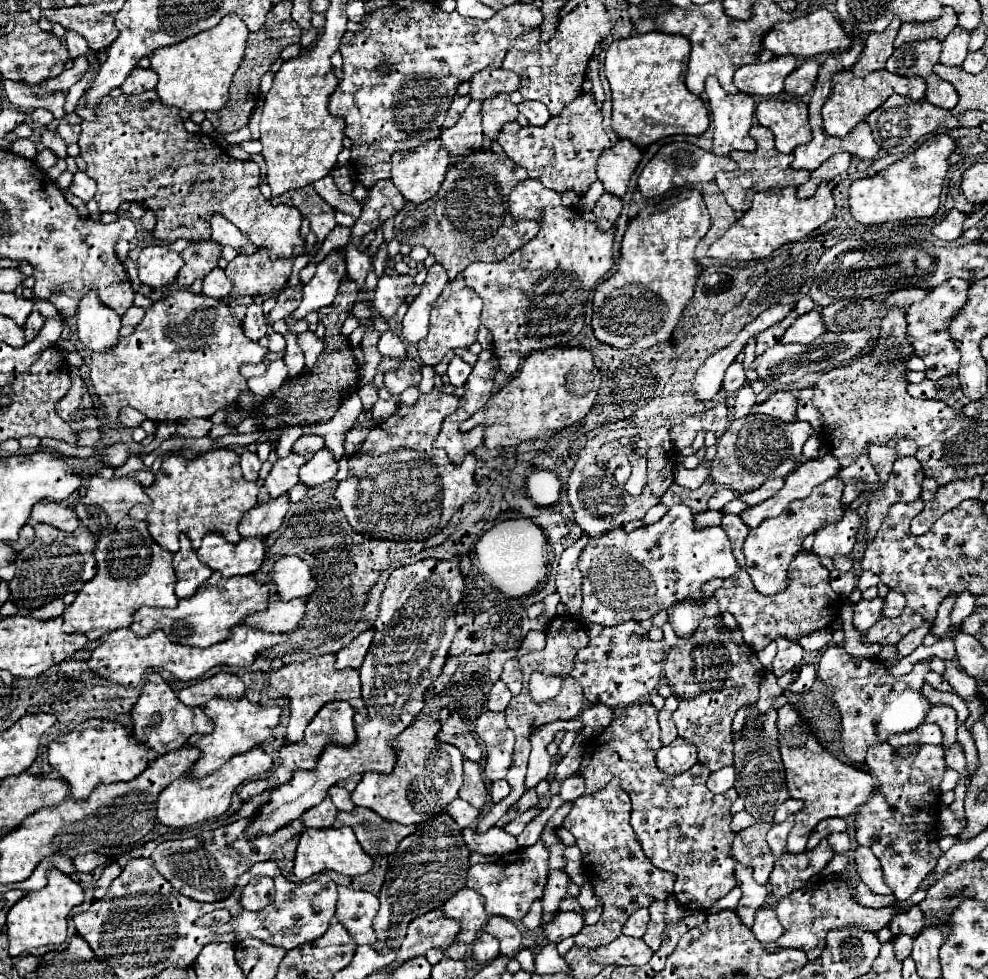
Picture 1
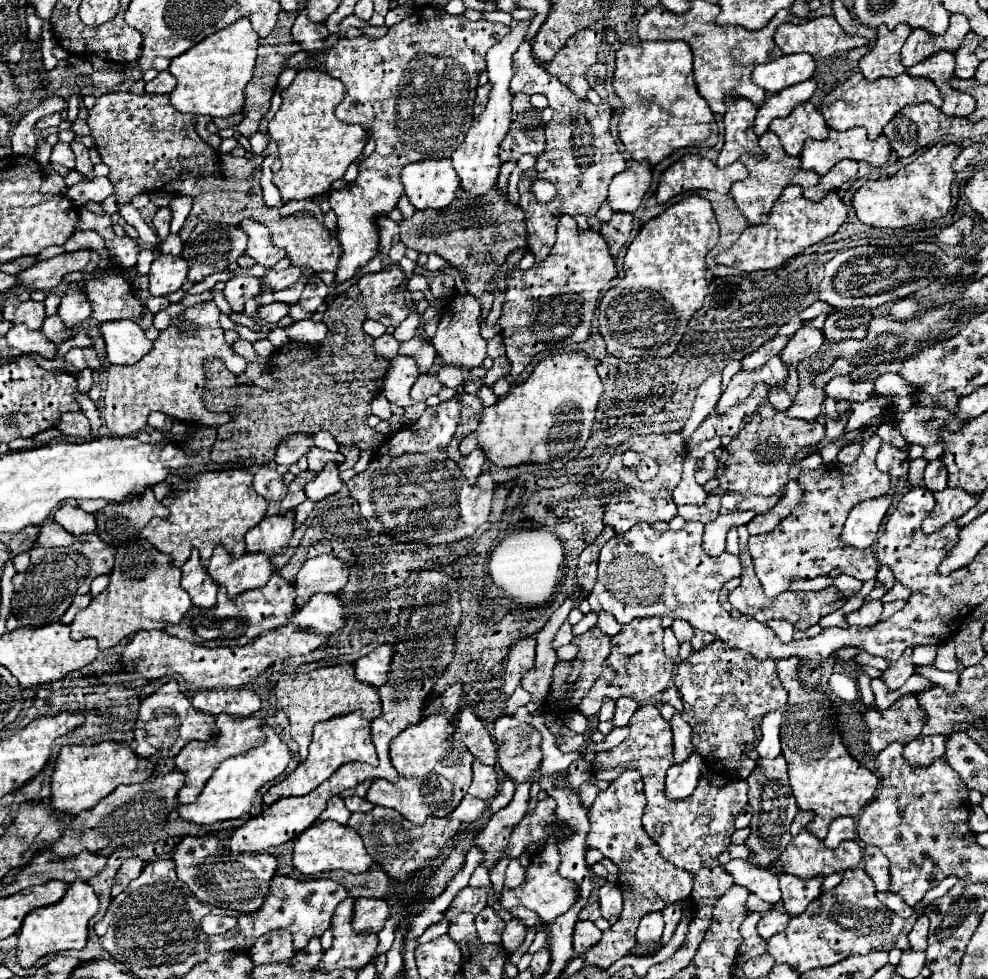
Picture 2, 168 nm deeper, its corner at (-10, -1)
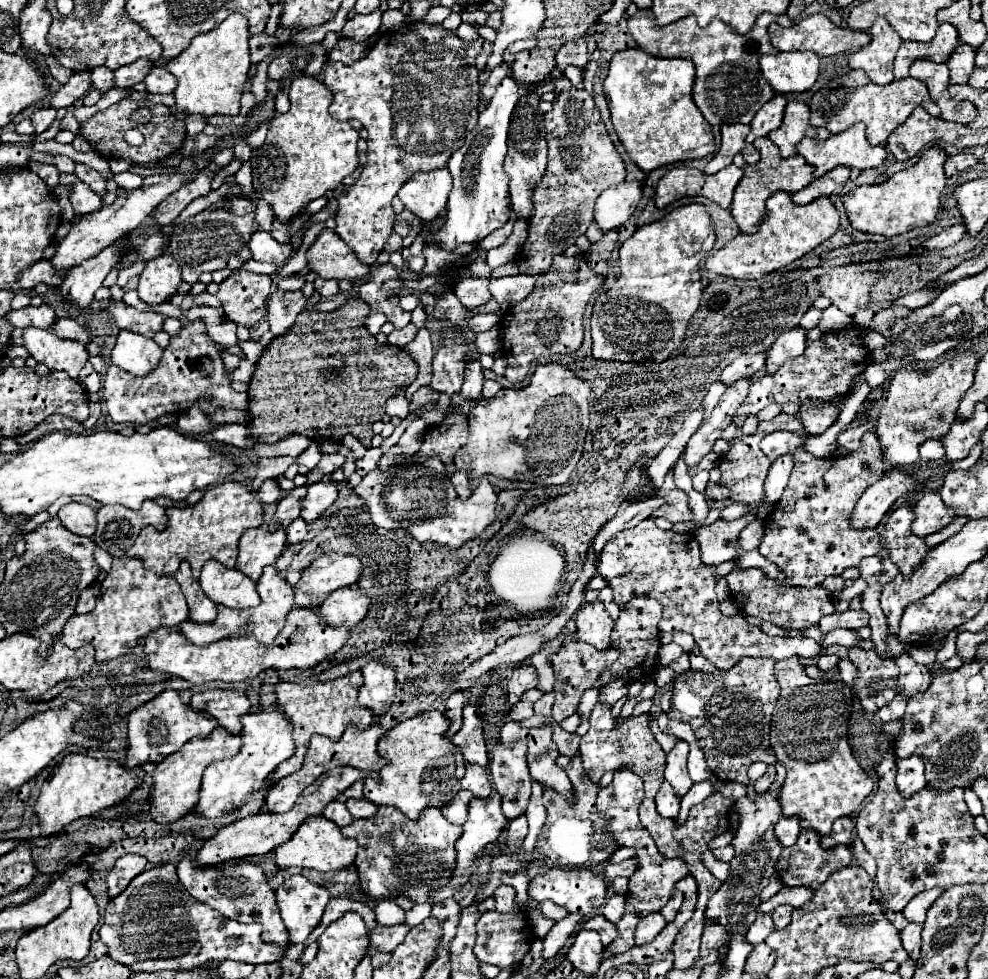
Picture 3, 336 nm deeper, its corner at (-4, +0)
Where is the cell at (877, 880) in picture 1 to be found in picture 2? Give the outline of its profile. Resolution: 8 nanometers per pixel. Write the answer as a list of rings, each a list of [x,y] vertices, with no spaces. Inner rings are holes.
[[[866,845],[864,849],[864,871],[872,877],[876,891],[890,891],[890,871],[888,871],[888,859],[872,845]]]

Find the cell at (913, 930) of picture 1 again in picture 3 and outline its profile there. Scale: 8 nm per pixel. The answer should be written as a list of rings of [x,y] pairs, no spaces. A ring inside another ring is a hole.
[[[908,924],[902,932],[900,932],[900,940],[904,950],[908,952],[908,956],[912,960],[920,958],[920,932],[922,932],[922,924]]]

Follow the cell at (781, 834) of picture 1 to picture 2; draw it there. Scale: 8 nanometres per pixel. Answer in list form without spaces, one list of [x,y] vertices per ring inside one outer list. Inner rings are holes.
[[[806,829],[800,831],[788,847],[782,851],[784,873],[810,879],[818,875],[830,875],[834,871],[846,871],[858,867],[862,861],[862,849],[856,841],[840,843],[840,851],[830,851],[820,839]]]

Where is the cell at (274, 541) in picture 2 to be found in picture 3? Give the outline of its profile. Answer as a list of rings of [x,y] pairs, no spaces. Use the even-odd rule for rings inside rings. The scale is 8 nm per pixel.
[[[264,524],[260,528],[248,530],[240,538],[236,568],[254,582],[258,582],[258,578],[262,576],[262,568],[268,564],[276,564],[284,546],[286,546],[286,534],[282,528],[270,532],[268,526]]]

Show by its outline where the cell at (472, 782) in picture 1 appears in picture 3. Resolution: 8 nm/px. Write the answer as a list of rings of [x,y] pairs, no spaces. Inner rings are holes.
[[[466,762],[466,776],[460,780],[460,786],[464,790],[470,790],[478,798],[486,798],[492,792],[486,768],[470,762]]]

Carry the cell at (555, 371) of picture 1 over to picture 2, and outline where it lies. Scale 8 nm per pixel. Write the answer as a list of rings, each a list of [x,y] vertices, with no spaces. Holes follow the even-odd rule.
[[[584,353],[544,357],[524,383],[510,387],[502,399],[484,409],[478,429],[462,441],[464,453],[480,447],[488,459],[502,467],[544,463],[560,469],[562,461],[576,457],[586,445],[602,391],[596,359]]]

